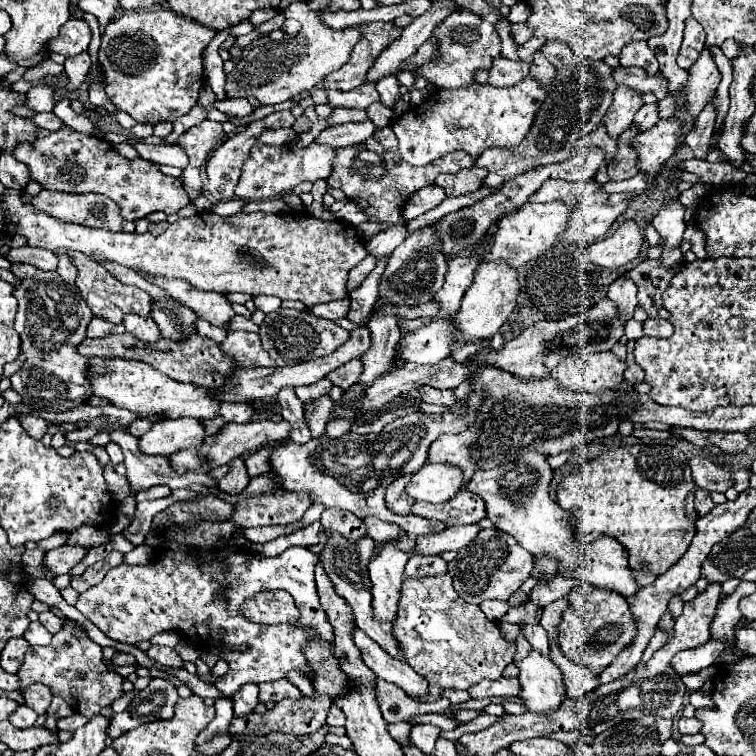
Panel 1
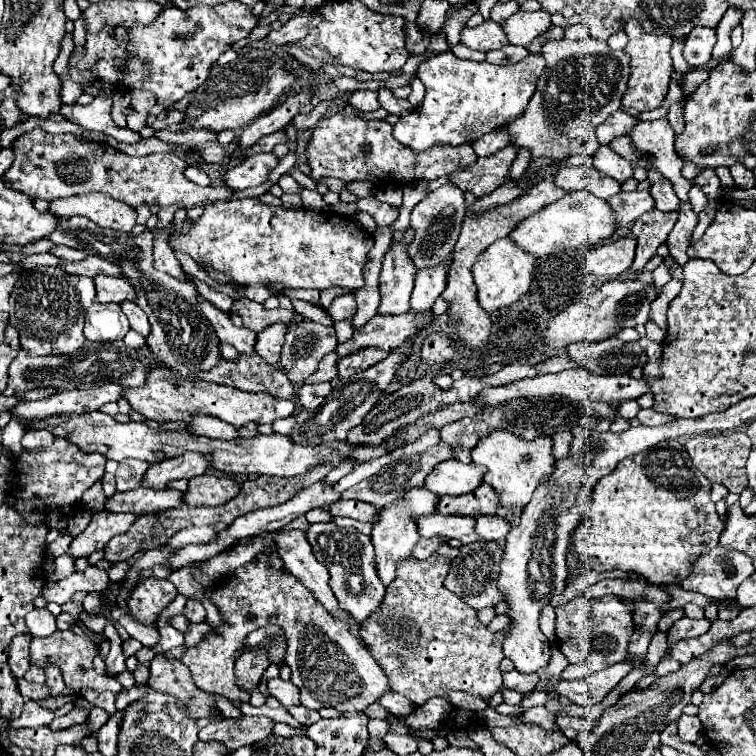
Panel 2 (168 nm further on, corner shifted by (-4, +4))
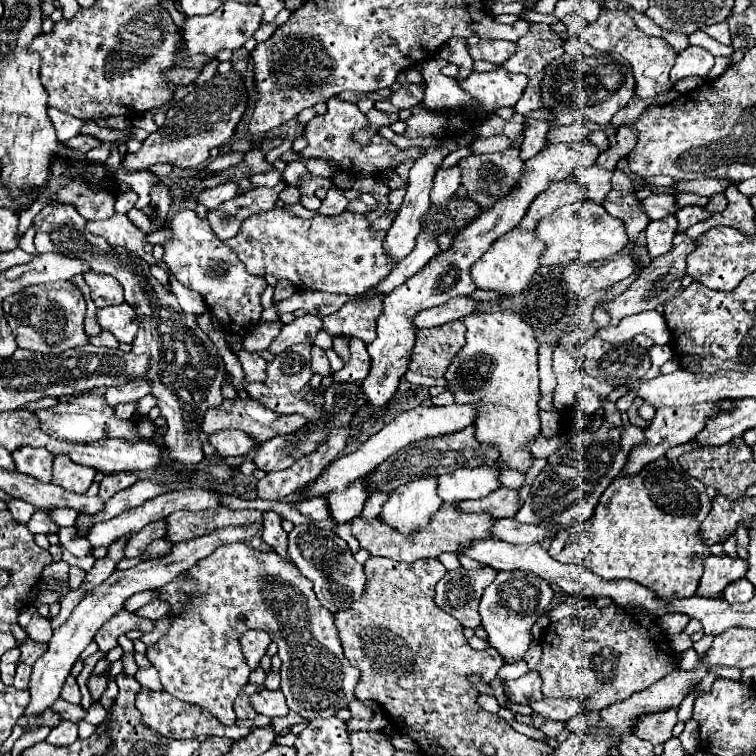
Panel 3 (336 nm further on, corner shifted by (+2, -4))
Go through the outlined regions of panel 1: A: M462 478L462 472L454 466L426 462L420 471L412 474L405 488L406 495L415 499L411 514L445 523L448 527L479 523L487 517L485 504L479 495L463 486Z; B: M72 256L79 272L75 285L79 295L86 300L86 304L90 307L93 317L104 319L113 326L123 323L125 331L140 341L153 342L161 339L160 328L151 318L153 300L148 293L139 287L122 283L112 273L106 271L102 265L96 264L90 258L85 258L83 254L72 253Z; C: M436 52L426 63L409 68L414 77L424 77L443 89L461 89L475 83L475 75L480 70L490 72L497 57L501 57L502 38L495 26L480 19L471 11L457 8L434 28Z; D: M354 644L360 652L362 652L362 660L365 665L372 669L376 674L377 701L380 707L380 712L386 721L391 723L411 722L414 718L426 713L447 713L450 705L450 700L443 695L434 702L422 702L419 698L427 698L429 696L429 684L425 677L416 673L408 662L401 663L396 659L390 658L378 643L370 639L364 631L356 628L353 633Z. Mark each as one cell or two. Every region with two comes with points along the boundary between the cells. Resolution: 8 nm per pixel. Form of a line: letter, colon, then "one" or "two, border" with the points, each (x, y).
A: two, border (464, 487), (443, 502), (415, 501)
B: two, border (150, 318), (129, 313), (122, 319), (123, 322)
C: one
D: two, border (377, 678), (398, 686), (410, 697), (418, 698)

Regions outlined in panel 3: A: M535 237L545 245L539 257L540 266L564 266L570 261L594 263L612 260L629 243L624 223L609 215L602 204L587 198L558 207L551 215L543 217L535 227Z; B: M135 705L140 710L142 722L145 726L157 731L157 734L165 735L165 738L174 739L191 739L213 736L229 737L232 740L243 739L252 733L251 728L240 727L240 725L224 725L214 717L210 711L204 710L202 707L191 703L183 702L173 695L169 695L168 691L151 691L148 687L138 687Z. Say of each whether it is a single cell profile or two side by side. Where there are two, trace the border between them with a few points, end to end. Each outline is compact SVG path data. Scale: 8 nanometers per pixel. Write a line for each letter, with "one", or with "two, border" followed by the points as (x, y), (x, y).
A: one
B: one

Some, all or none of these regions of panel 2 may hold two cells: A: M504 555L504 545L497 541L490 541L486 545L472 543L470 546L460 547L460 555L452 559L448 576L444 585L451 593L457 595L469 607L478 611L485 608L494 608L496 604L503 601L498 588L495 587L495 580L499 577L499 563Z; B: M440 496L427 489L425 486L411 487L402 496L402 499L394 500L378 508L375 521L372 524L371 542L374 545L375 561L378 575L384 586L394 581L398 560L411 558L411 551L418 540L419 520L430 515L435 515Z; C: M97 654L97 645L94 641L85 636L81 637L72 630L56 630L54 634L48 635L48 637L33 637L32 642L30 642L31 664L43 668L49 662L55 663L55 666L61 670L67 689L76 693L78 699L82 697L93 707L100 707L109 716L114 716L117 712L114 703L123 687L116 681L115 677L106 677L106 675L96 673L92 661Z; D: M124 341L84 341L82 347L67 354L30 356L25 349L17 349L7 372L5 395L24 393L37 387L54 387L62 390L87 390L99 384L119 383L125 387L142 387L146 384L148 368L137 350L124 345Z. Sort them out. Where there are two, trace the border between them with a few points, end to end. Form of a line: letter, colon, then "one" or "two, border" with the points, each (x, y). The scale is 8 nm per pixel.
A: one
B: one
C: one
D: one

